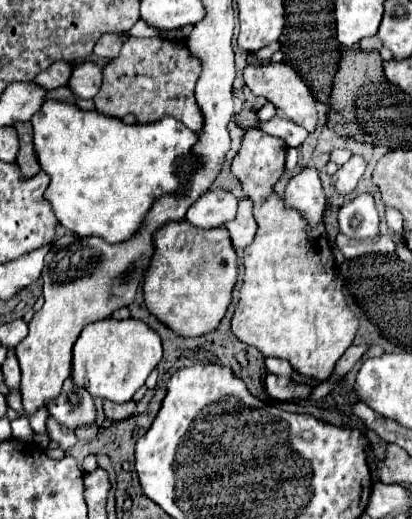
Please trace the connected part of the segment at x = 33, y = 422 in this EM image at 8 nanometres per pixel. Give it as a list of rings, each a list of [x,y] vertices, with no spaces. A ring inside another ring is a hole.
[[[46,408],[38,410],[38,412],[30,418],[30,426],[32,426],[32,430],[34,430],[36,434],[48,434],[48,432],[46,432],[46,418],[48,418],[48,410],[46,410]]]

